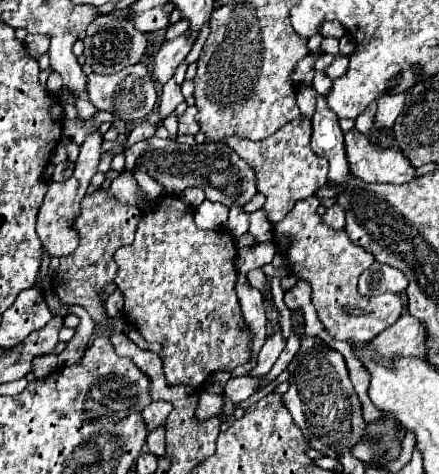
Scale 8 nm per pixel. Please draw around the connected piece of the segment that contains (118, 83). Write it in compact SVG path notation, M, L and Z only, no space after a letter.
M137 63L131 67L125 67L113 75L97 75L91 73L87 77L87 91L89 91L89 101L101 109L113 113L117 119L125 122L140 122L155 109L157 103L157 89L155 89L155 79L151 71L147 69L145 63Z

